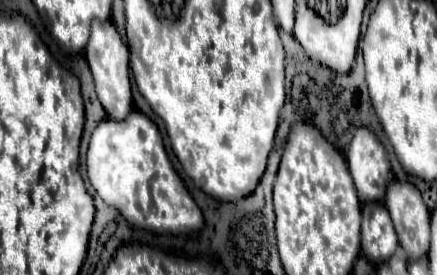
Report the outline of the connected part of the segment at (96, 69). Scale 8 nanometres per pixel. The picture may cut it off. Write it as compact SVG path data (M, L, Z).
M93 20L91 38L89 38L85 54L87 54L87 62L89 62L93 78L95 78L97 96L99 96L107 116L113 120L125 120L125 116L129 114L129 110L133 106L131 82L129 82L129 48L123 44L123 40L111 20L107 20L107 22Z

